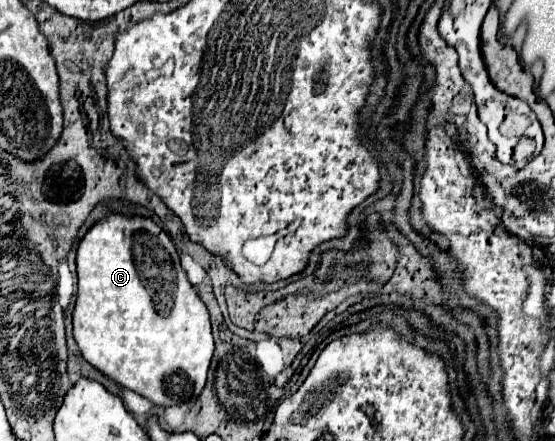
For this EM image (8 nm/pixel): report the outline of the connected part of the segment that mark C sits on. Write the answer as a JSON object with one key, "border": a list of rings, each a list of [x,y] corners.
{"border":[[[111,214],[95,224],[77,250],[79,292],[73,312],[73,336],[83,358],[119,386],[133,390],[157,406],[177,406],[193,402],[207,380],[213,336],[209,312],[195,288],[189,284],[173,240],[151,218]]]}

